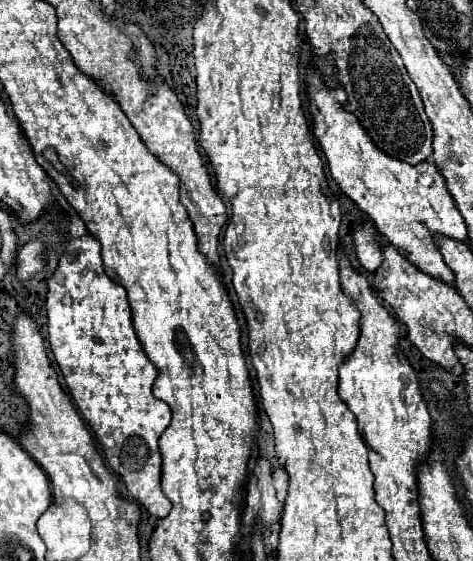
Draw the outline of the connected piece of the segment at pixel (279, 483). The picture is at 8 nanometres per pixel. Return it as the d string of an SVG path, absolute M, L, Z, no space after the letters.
M279 467L273 471L273 487L277 491L277 501L283 503L285 497L287 497L287 475L285 475L285 469Z

